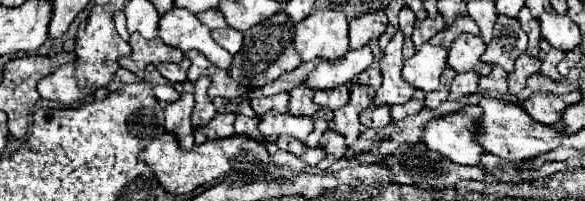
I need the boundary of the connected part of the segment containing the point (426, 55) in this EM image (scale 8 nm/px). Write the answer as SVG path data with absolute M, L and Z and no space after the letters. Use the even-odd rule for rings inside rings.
M424 43L414 57L404 63L402 79L420 91L436 91L438 79L446 67L446 49Z

